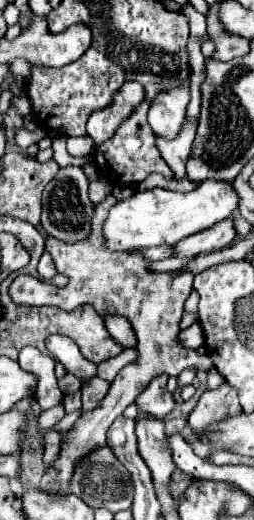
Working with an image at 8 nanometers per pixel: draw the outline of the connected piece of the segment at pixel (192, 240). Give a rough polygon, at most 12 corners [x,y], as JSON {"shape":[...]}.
{"shape":[[233,220],[173,244],[175,258],[227,248],[237,232]]}

